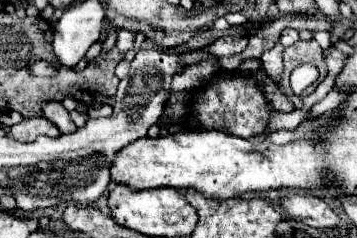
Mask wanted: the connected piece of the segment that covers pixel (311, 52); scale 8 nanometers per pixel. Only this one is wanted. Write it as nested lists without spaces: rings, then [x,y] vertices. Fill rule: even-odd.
[[[297,40],[293,46],[289,46],[289,48],[285,48],[285,72],[283,72],[283,80],[281,80],[281,90],[285,90],[285,94],[287,96],[291,96],[291,102],[297,106],[297,108],[301,108],[301,98],[299,96],[295,96],[293,94],[293,90],[291,90],[291,86],[289,86],[289,74],[297,68],[297,66],[301,66],[301,64],[313,64],[313,66],[317,66],[319,68],[319,72],[321,72],[321,76],[319,76],[319,80],[317,80],[317,84],[327,76],[327,66],[325,66],[325,60],[323,60],[323,48],[315,42],[315,40],[311,40],[311,42],[303,42],[303,40]]]

